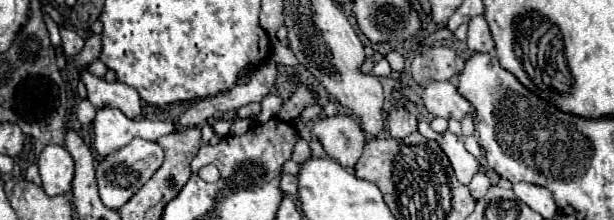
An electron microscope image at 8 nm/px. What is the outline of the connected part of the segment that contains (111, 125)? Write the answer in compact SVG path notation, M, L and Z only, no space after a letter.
M109 106L97 110L97 116L93 120L93 130L95 130L93 144L101 156L107 156L109 152L123 148L137 136L155 142L163 134L181 132L175 122L131 120L121 110L109 108Z

